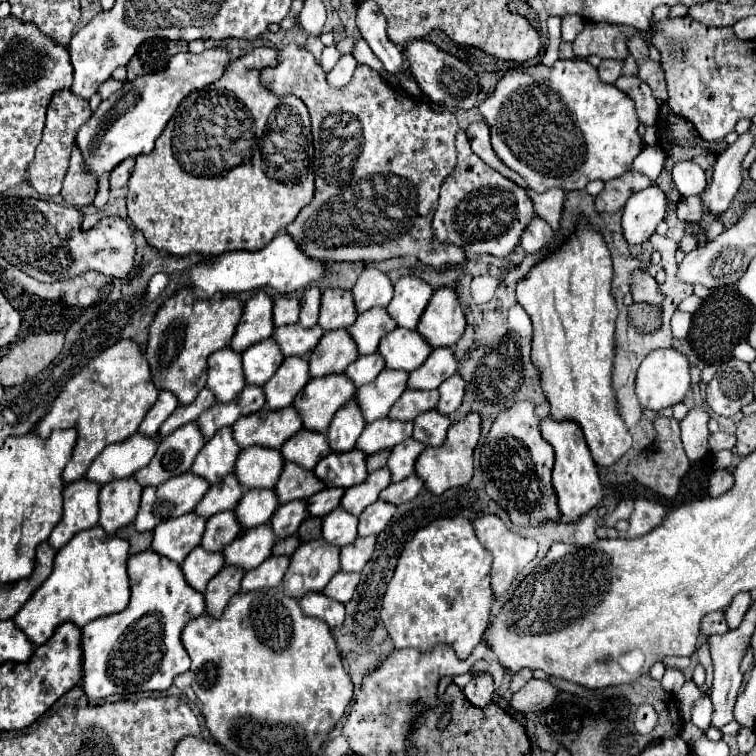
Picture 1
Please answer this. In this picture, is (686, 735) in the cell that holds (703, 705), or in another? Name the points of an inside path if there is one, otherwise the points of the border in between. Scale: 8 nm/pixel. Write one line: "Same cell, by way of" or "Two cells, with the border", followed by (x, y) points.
Two cells, with the border (690, 722), (692, 722), (694, 726), (698, 726), (698, 728), (703, 729), (704, 731)

